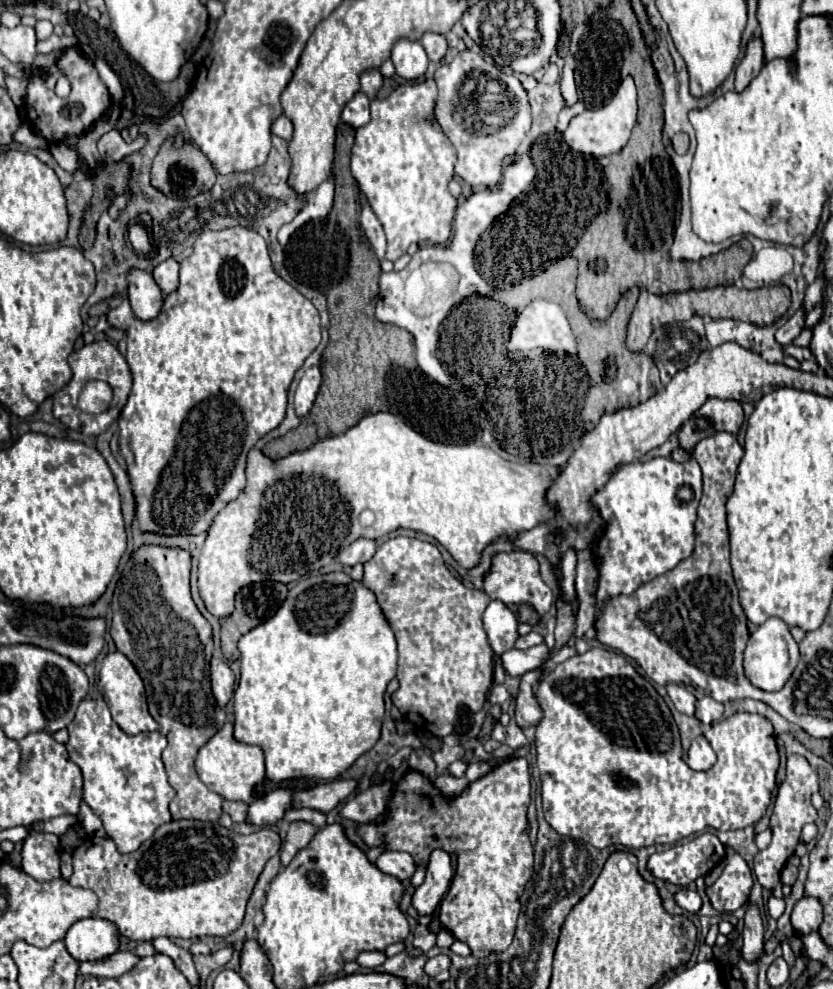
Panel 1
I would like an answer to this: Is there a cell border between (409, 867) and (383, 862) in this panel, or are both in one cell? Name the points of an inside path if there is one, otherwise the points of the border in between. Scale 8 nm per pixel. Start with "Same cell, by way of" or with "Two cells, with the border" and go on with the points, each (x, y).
Same cell, by way of (393, 855)

